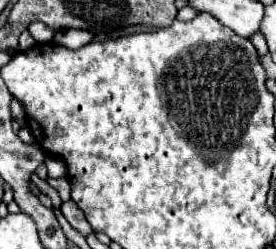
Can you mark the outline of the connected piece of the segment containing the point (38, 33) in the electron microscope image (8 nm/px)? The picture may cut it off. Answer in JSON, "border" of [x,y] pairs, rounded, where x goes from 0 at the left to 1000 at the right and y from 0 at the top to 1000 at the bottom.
{"border":[[[152,88],[112,92],[101,108],[101,124],[141,177],[185,169],[203,133],[199,120],[178,112]]]}

